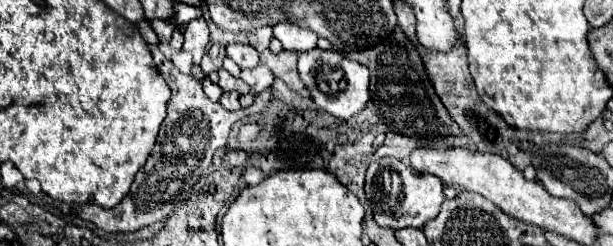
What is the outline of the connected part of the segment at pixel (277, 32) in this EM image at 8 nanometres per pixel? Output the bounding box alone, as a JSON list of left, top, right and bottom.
[273,23,317,51]

